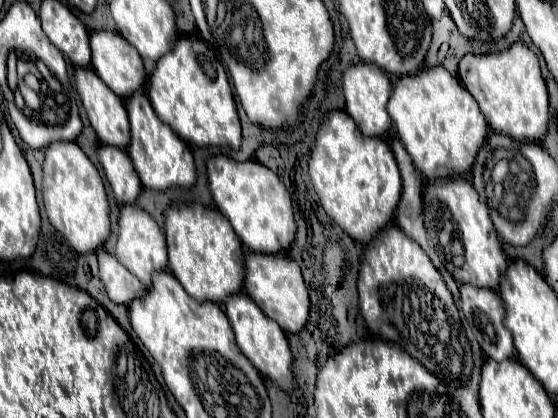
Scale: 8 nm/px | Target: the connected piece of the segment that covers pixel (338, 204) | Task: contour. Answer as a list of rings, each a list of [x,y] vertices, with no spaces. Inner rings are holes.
[[[332,110],[326,116],[310,152],[308,168],[312,188],[322,208],[352,240],[368,244],[390,224],[402,194],[398,164],[386,142],[380,138],[366,138],[346,112]]]

